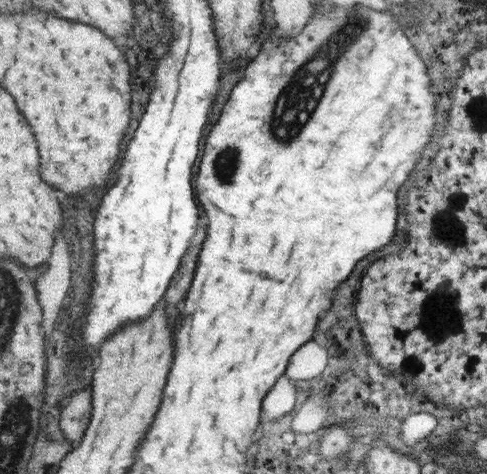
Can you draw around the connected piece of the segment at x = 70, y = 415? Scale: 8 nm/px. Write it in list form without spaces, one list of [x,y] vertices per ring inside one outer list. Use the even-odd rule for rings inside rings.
[[[93,389],[76,393],[72,402],[65,407],[61,428],[69,440],[78,445],[84,440],[92,423],[94,403]]]

